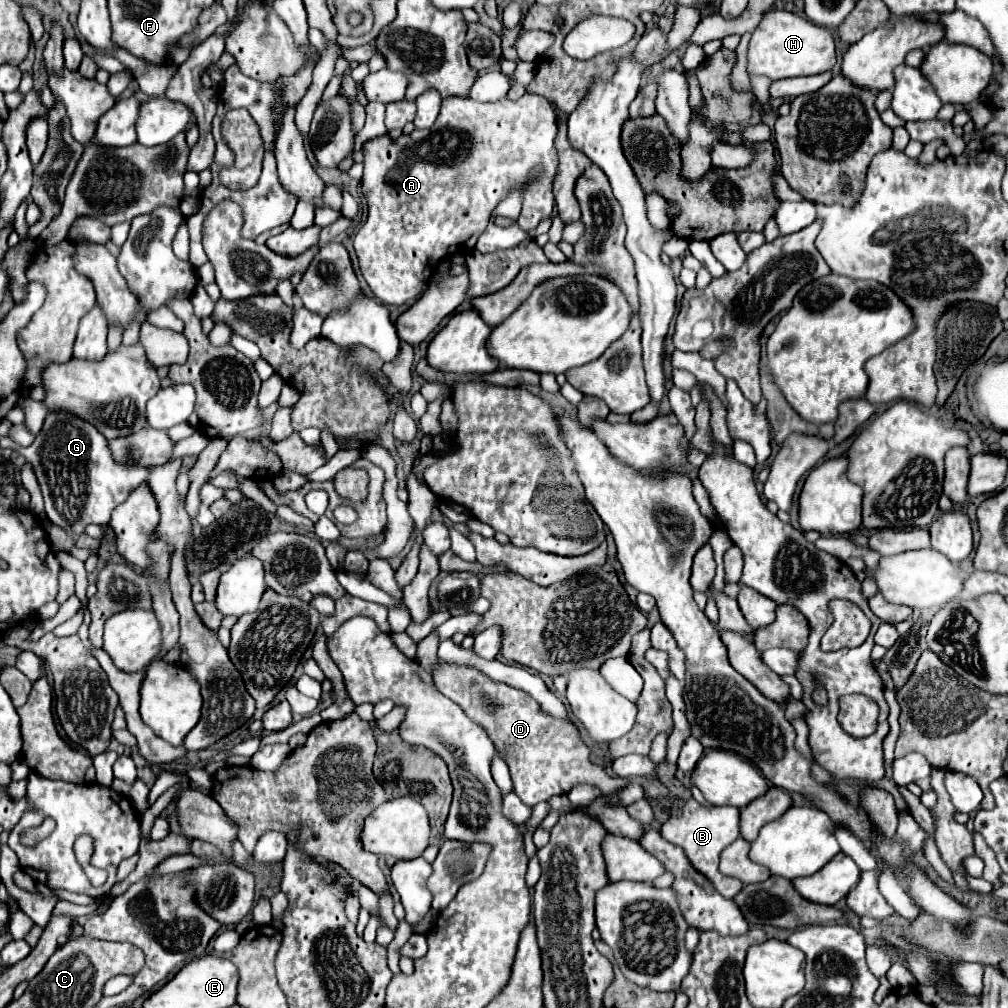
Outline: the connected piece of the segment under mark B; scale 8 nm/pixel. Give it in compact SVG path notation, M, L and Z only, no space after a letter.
M688 798L684 802L682 814L666 820L660 834L668 842L682 846L686 850L692 866L698 872L702 872L706 878L710 878L710 882L714 884L714 888L718 888L718 892L722 896L734 898L744 888L744 884L738 878L730 878L730 876L722 874L718 868L722 850L740 836L740 808L736 808L736 806L702 806L694 798Z

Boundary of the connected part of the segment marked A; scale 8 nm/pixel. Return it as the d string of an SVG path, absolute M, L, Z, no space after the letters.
M524 94L522 98L518 100L510 100L508 96L500 98L498 102L488 102L488 104L480 104L480 102L474 102L472 98L446 98L442 100L442 110L434 122L432 128L428 130L414 130L410 136L400 136L398 140L390 140L390 136L380 136L380 138L374 138L370 142L364 144L364 176L362 176L362 194L366 196L366 202L368 202L368 218L364 222L364 226L358 230L356 238L354 238L354 248L356 248L356 254L358 254L358 260L360 260L360 270L362 270L362 276L364 280L368 282L370 290L374 292L374 296L382 302L382 304L406 304L406 302L412 302L416 300L424 290L426 290L426 282L432 278L434 270L438 268L440 260L446 258L448 254L454 254L454 252L462 252L470 240L476 240L484 228L488 226L488 220L490 220L490 214L494 210L494 206L498 204L498 198L502 198L502 194L506 194L506 190L510 190L510 182L516 182L516 180L524 180L522 174L528 174L528 170L532 170L532 166L536 164L542 164L546 168L546 174L544 178L540 180L534 180L530 188L526 188L526 198L524 198L524 206L522 206L522 214L520 214L520 226L522 230L534 230L544 218L552 218L552 212L554 212L554 194L552 194L552 182L556 178L556 172L554 168L558 168L558 156L556 156L556 150L554 150L554 138L556 138L556 116L554 116L554 110L548 106L548 100L542 98L542 96L534 96L534 94Z

